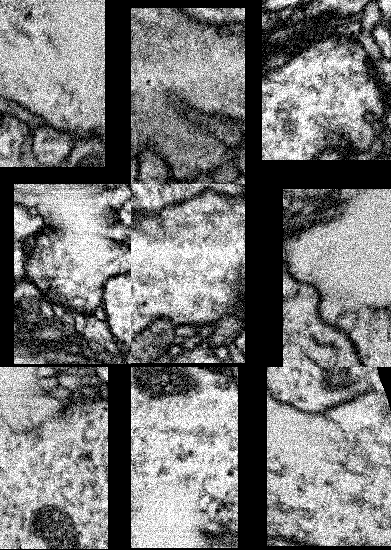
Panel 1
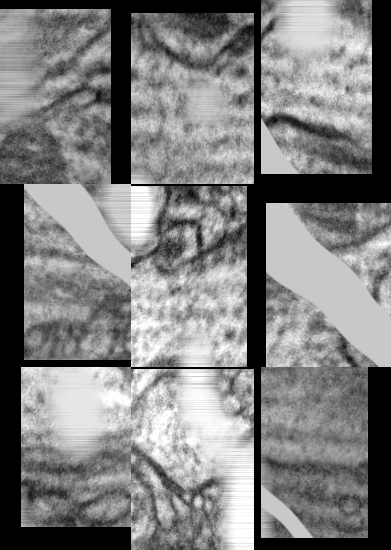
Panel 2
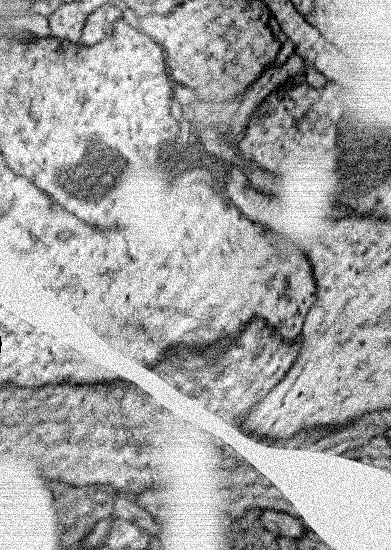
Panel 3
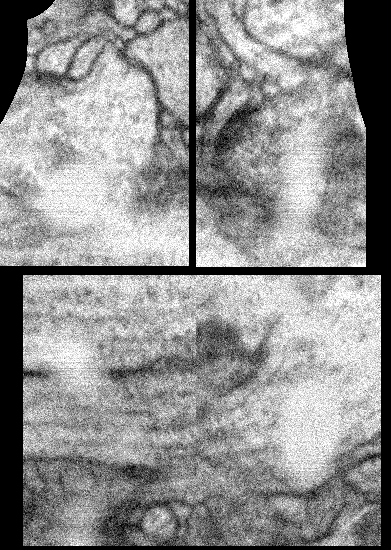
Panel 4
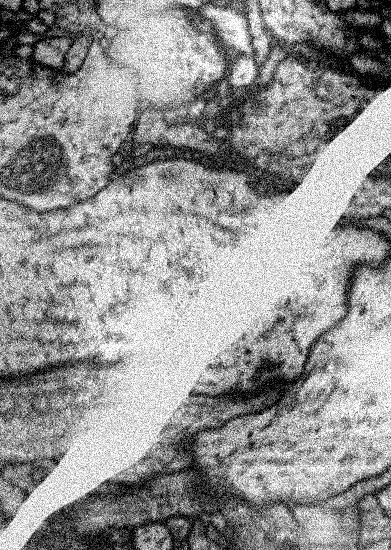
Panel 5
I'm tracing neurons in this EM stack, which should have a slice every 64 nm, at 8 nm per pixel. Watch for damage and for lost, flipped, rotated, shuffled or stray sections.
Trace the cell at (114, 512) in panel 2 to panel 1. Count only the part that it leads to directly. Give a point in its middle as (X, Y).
(52, 149)

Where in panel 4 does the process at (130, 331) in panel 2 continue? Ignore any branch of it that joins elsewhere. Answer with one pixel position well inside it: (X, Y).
(158, 523)

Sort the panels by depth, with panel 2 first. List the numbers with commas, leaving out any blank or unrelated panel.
2, 3, 4, 5, 1

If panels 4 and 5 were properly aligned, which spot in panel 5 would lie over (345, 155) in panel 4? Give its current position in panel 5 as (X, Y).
(385, 176)

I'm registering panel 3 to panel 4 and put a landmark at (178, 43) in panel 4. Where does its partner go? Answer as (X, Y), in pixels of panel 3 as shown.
(203, 23)

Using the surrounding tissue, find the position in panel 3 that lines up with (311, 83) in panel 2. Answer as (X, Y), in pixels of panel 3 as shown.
(210, 281)

